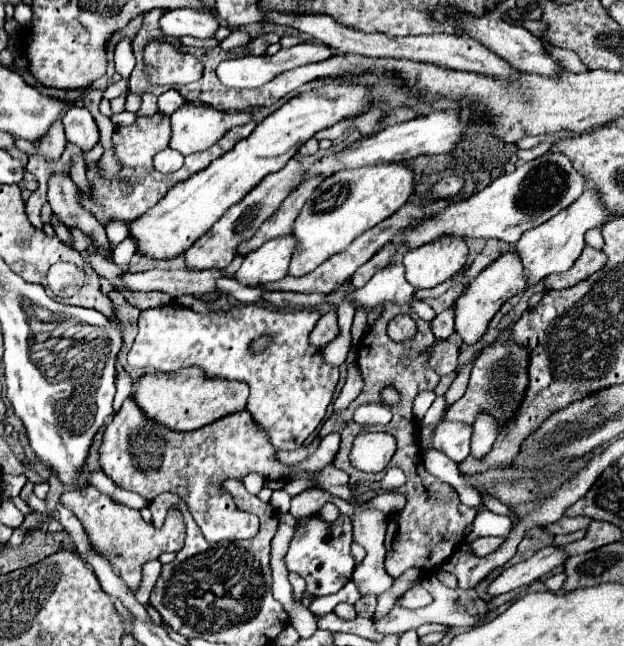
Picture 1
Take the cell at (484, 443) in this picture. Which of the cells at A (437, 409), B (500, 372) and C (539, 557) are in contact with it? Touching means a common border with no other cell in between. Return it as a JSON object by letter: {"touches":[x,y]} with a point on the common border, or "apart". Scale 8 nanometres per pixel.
{"A":"apart","B":{"touches":[490,413]},"C":"apart"}

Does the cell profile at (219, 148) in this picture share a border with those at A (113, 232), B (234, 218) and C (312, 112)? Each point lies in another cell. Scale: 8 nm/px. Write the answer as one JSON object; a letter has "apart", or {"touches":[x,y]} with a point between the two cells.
{"A":{"touches":[116,220]},"B":"apart","C":{"touches":[197,172]}}

